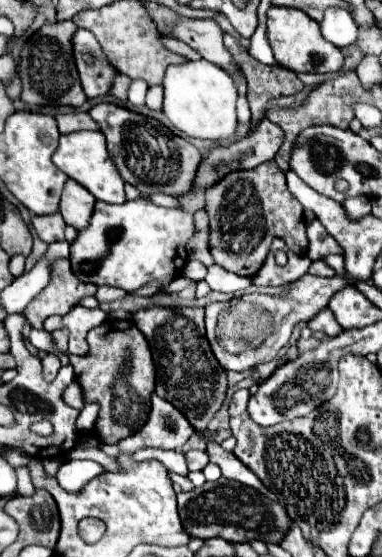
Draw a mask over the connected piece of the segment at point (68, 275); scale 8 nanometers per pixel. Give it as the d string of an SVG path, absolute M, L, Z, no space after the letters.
M59 258L51 264L49 284L33 298L33 302L29 302L23 314L33 328L43 328L45 318L53 314L59 314L59 316L67 314L77 304L79 298L95 296L95 292L97 292L97 286L83 284L81 280L77 280L69 260Z

